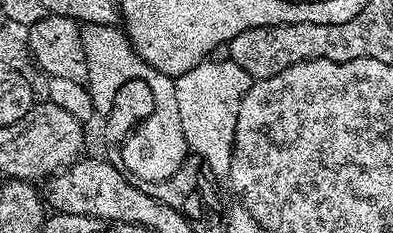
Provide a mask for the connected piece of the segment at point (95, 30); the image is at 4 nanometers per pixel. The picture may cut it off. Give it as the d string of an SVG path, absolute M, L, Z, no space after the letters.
M86 24L82 27L80 36L81 47L87 57L85 82L92 98L97 100L101 96L110 96L122 78L143 78L143 82L147 82L151 90L155 90L155 102L159 102L155 118L151 118L151 122L147 122L147 126L143 126L143 130L139 130L134 138L126 141L121 166L132 179L143 184L158 184L169 180L169 176L173 176L173 172L177 172L177 168L181 168L181 164L189 157L185 132L181 128L181 112L177 112L175 79L145 64L145 60L141 60L141 56L135 53L118 25Z

